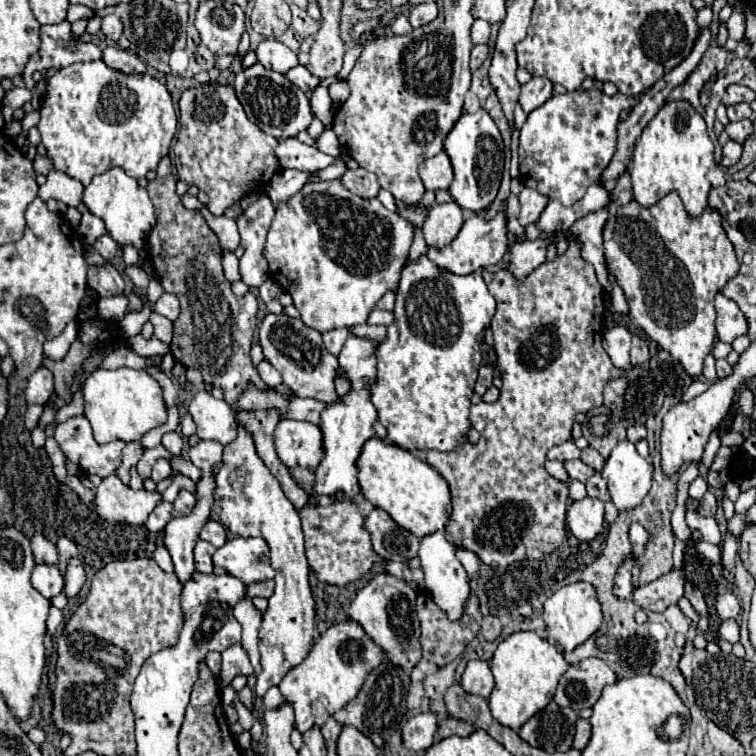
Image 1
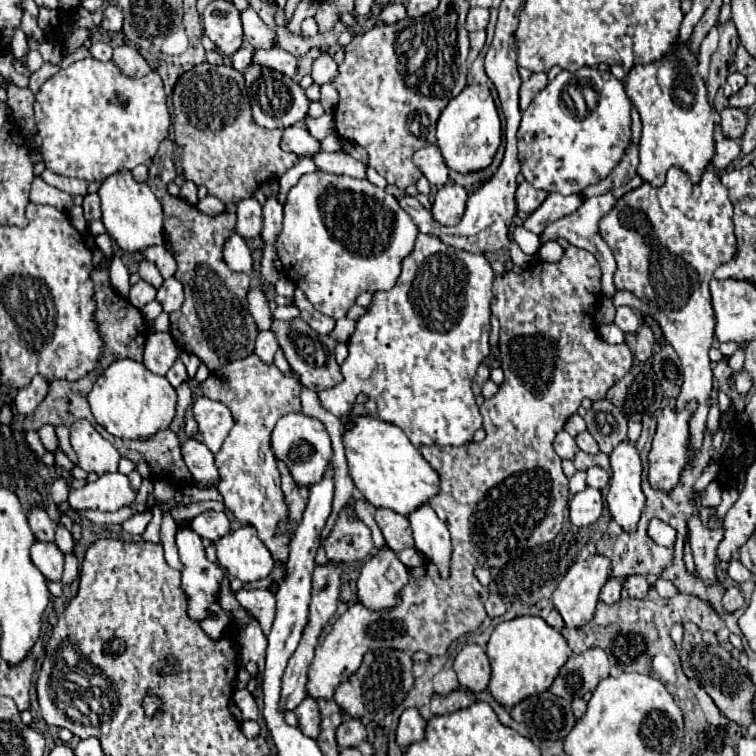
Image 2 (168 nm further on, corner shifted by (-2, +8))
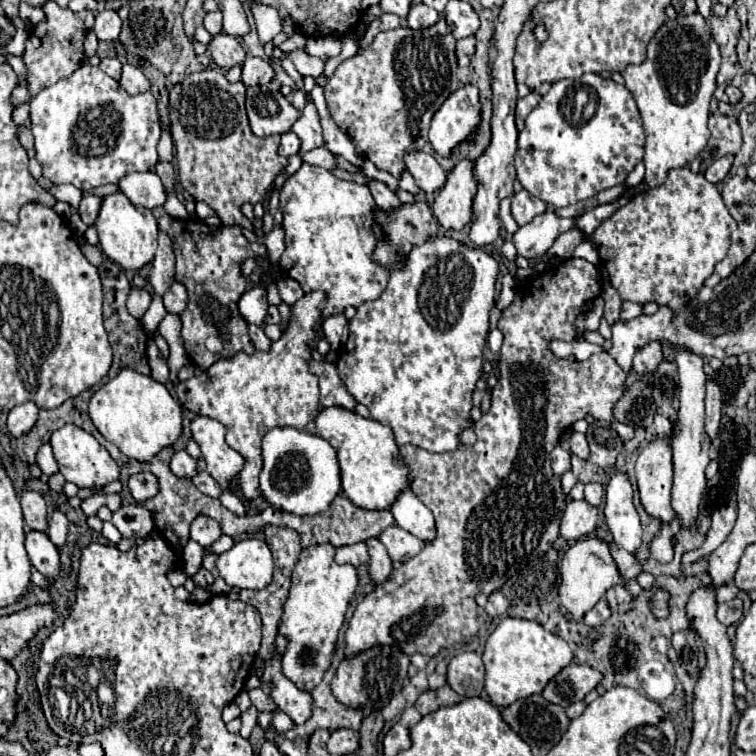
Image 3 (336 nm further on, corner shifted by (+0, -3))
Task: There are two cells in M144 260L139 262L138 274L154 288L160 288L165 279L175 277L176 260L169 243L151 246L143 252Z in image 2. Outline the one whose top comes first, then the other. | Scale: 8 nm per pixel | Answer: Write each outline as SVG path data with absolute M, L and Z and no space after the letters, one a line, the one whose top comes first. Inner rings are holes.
M165 242L146 248L143 252L143 256L145 260L153 262L153 264L156 265L162 278L168 279L175 277L177 265L169 243Z
M142 260L139 262L138 274L142 280L149 282L154 286L154 288L160 288L160 285L164 283L165 278L162 278L158 268L153 262L149 262L148 260Z

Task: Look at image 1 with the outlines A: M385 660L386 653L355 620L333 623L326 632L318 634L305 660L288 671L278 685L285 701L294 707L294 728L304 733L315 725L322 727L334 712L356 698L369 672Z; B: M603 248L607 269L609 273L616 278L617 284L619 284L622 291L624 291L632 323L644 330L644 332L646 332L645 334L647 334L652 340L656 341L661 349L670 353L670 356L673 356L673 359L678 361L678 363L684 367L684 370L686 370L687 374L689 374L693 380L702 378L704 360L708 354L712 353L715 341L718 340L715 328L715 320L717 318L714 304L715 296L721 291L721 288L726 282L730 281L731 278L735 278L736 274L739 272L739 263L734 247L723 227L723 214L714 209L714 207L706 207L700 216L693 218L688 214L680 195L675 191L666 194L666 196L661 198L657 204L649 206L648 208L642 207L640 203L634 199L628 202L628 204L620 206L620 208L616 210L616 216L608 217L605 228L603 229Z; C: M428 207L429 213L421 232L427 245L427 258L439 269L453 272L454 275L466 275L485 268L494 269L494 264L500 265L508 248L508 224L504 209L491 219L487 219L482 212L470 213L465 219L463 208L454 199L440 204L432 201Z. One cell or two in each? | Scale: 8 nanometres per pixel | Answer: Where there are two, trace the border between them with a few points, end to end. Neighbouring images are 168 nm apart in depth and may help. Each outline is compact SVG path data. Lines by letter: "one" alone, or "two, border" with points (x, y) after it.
A: one
B: one
C: two, border (465, 219), (456, 235), (445, 246), (441, 248), (427, 246)

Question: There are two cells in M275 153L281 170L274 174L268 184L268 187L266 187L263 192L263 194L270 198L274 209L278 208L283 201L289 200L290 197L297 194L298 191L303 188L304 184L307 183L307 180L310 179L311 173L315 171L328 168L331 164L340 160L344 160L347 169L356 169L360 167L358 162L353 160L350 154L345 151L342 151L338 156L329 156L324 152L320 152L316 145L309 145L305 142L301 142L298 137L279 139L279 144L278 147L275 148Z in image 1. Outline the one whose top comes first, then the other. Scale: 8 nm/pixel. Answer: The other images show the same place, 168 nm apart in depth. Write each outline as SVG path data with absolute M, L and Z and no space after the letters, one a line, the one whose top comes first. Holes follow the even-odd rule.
M298 137L279 139L278 147L275 148L281 169L294 169L299 172L313 173L320 169L328 168L336 161L344 160L347 169L356 169L358 162L353 160L345 151L338 156L329 156L320 152L316 145L301 142Z
M281 169L271 178L263 194L270 198L273 208L276 209L283 201L297 194L310 179L310 175L311 173L299 170Z

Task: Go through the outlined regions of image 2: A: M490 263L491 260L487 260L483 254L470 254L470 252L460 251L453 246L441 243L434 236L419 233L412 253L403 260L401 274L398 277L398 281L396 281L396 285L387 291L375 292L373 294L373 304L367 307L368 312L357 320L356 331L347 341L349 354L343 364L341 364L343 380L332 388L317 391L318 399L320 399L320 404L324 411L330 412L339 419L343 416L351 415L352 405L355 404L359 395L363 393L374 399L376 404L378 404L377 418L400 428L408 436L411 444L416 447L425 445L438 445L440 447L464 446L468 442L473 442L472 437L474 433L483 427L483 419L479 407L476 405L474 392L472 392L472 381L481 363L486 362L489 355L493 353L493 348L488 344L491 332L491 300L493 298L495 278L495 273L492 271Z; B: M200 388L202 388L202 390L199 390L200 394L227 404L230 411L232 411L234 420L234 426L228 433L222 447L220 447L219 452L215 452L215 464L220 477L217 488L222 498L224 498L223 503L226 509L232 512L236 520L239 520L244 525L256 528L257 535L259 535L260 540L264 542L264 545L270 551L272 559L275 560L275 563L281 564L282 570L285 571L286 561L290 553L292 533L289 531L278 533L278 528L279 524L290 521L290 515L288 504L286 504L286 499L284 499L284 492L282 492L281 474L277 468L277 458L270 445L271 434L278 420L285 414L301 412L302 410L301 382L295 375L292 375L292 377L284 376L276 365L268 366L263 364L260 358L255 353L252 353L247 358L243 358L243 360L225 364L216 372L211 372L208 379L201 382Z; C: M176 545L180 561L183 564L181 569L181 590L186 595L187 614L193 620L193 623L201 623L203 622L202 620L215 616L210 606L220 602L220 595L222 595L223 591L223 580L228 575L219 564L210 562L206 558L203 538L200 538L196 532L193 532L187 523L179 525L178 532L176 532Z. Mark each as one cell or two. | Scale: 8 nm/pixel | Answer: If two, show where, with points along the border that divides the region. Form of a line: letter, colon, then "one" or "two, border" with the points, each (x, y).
A: one
B: one
C: one

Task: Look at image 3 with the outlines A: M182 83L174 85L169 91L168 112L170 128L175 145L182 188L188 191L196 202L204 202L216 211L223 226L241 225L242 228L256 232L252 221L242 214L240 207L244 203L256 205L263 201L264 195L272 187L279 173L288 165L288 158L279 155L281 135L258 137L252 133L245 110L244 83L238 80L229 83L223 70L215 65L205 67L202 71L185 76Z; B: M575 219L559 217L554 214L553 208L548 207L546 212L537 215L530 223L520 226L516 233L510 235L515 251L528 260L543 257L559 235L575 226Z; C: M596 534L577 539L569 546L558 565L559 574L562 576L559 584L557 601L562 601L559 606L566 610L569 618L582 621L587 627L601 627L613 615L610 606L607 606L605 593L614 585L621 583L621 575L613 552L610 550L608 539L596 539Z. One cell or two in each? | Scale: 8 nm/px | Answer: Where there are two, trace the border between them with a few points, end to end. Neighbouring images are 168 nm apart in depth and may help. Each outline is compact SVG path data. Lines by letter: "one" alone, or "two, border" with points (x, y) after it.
A: one
B: one
C: two, border (604, 598), (590, 608), (581, 617), (581, 620)

